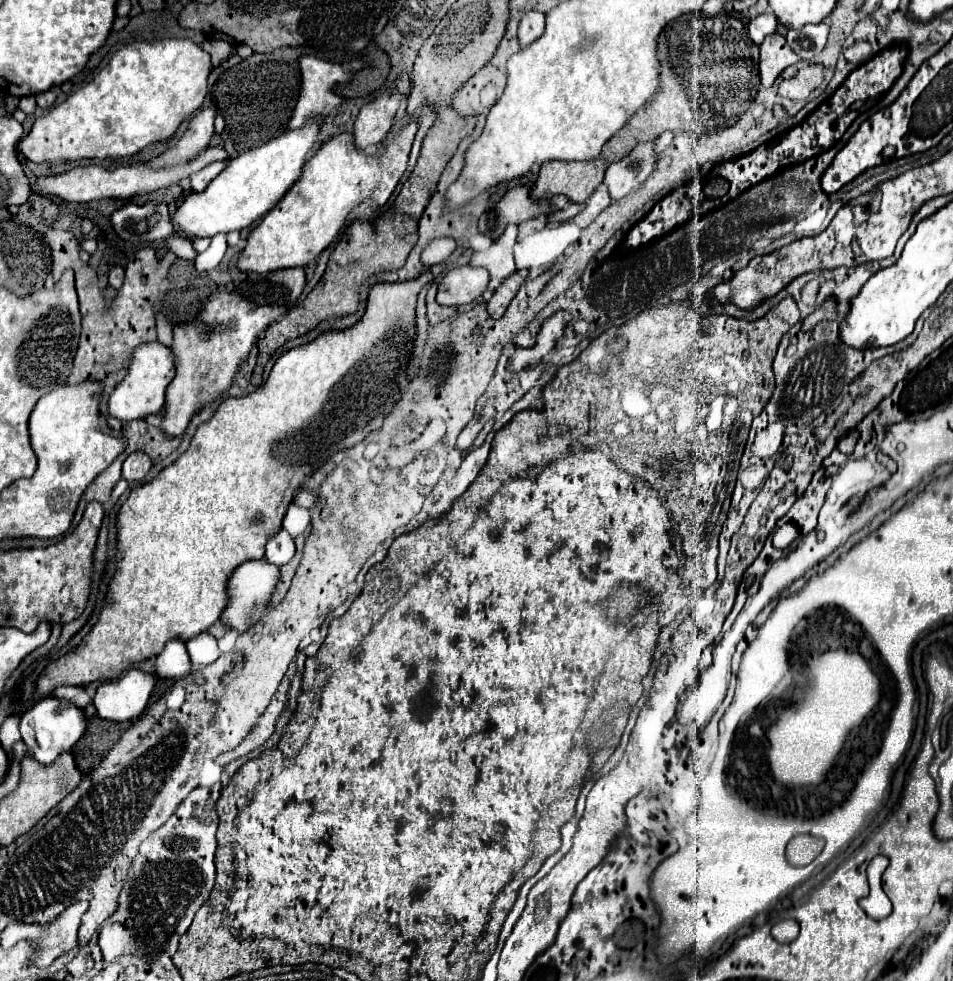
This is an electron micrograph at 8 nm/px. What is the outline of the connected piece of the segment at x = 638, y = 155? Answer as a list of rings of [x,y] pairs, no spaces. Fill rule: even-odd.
[[[641,142],[637,144],[627,158],[613,162],[605,172],[605,184],[609,188],[609,196],[619,200],[629,192],[637,190],[655,170],[657,154],[655,142]]]

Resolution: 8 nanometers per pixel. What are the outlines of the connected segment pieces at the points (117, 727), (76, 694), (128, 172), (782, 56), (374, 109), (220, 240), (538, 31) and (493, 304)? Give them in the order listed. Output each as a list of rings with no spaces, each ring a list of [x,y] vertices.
[[[95,716],[87,724],[85,736],[73,746],[73,758],[79,770],[85,774],[93,766],[97,766],[101,758],[107,754],[107,750],[111,750],[119,736],[127,730],[127,726],[129,722],[109,722]]]
[[[59,686],[53,696],[59,700],[69,700],[71,704],[79,704],[79,708],[85,708],[91,702],[89,694],[81,686]]]
[[[221,146],[207,148],[189,164],[181,164],[181,166],[175,166],[169,170],[149,170],[145,164],[117,166],[115,170],[107,170],[101,166],[75,166],[69,172],[63,172],[57,176],[35,178],[33,190],[41,196],[57,196],[65,202],[79,202],[79,204],[87,204],[87,202],[101,200],[101,198],[133,198],[133,196],[155,192],[159,188],[169,188],[169,186],[177,184],[181,178],[189,178],[193,172],[199,172],[201,168],[205,168],[207,164],[211,164],[215,160],[227,160],[227,152]]]
[[[771,34],[765,36],[765,40],[759,46],[761,50],[761,60],[759,60],[759,72],[761,72],[761,84],[771,86],[775,78],[791,64],[799,60],[799,56],[789,48],[785,36],[781,34]]]
[[[383,92],[375,100],[363,104],[357,120],[355,120],[355,144],[365,150],[367,146],[381,144],[391,126],[395,112],[399,108],[399,94],[397,92]]]
[[[217,234],[211,238],[211,246],[201,252],[197,258],[195,258],[195,270],[197,272],[209,272],[209,270],[215,270],[223,258],[227,250],[227,242],[225,242],[225,234]]]
[[[527,12],[523,18],[521,18],[521,24],[519,24],[519,44],[521,48],[529,46],[533,40],[537,40],[545,30],[545,14],[543,12]]]
[[[517,270],[517,272],[513,272],[509,278],[505,278],[503,284],[495,290],[493,298],[487,302],[487,312],[489,312],[495,320],[505,314],[507,306],[509,306],[511,300],[515,298],[515,294],[517,294],[519,286],[525,282],[525,278],[527,278],[527,270]]]

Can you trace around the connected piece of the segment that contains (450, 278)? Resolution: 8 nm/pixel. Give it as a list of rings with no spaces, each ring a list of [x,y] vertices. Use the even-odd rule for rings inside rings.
[[[461,266],[447,272],[437,290],[437,302],[443,306],[461,306],[477,300],[489,284],[485,268]]]

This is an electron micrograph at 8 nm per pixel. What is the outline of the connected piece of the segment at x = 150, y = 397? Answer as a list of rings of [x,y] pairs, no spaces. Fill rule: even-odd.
[[[161,342],[141,344],[133,350],[131,362],[125,378],[117,384],[113,394],[109,396],[109,414],[119,420],[137,420],[149,414],[159,414],[165,406],[165,390],[175,376],[175,364],[171,350]]]

